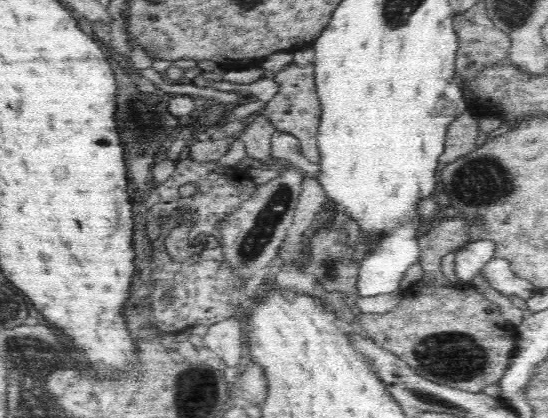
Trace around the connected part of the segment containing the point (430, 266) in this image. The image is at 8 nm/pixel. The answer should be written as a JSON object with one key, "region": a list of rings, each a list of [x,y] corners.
{"region":[[[457,214],[443,221],[441,225],[428,230],[418,237],[420,247],[419,265],[424,269],[420,281],[404,291],[404,298],[391,311],[383,314],[361,313],[357,321],[363,329],[363,335],[372,339],[379,347],[395,353],[399,359],[406,361],[421,377],[449,385],[470,393],[480,393],[485,387],[497,383],[507,371],[516,350],[516,327],[501,316],[497,304],[487,300],[469,284],[448,284],[442,279],[440,271],[444,255],[454,252],[462,244],[470,244],[468,236],[469,222],[462,214]]]}

